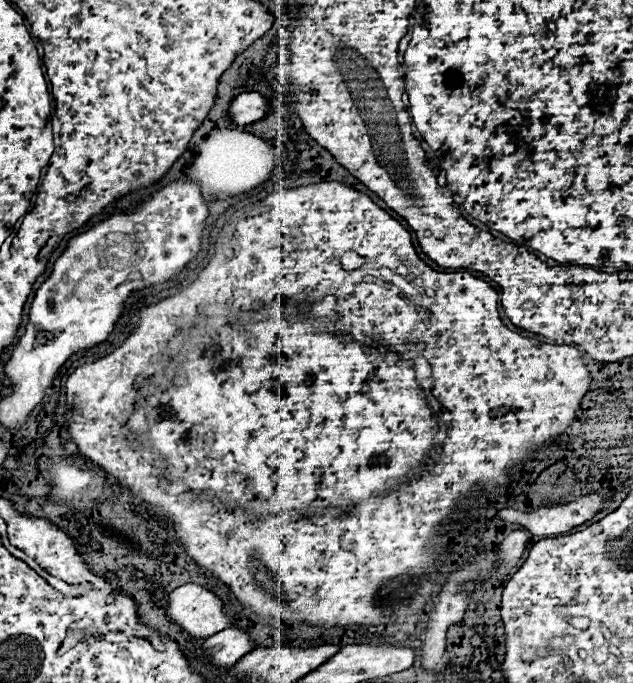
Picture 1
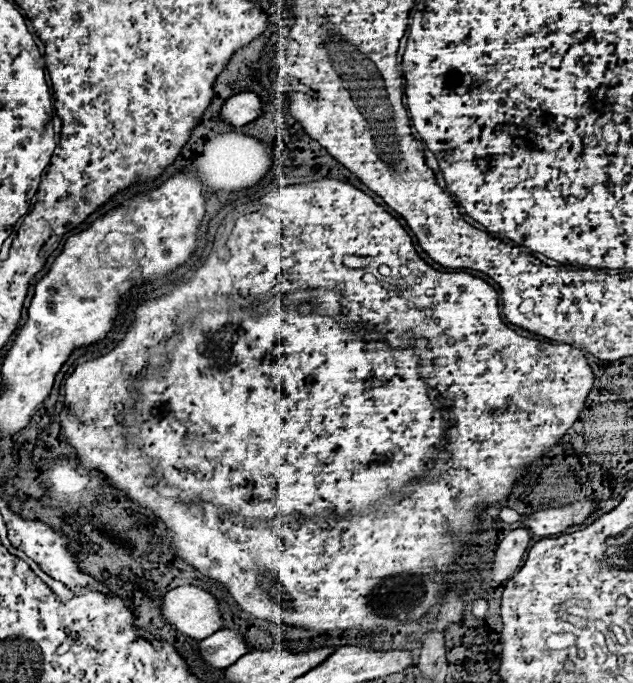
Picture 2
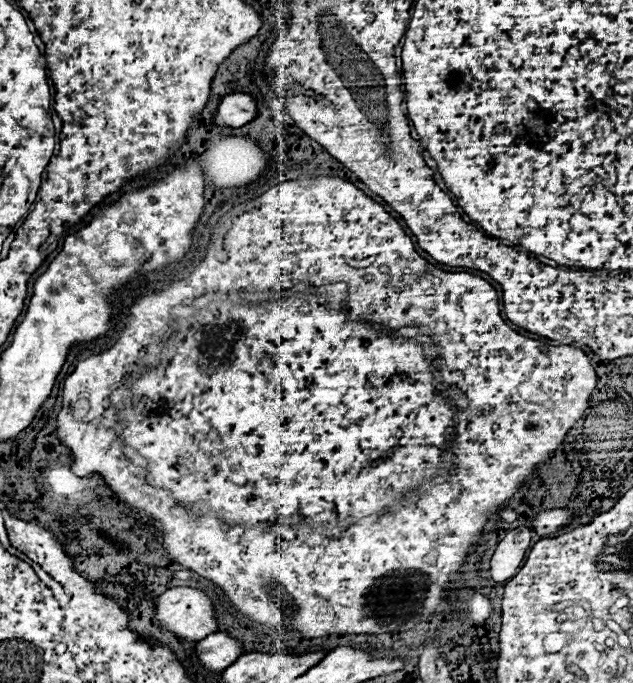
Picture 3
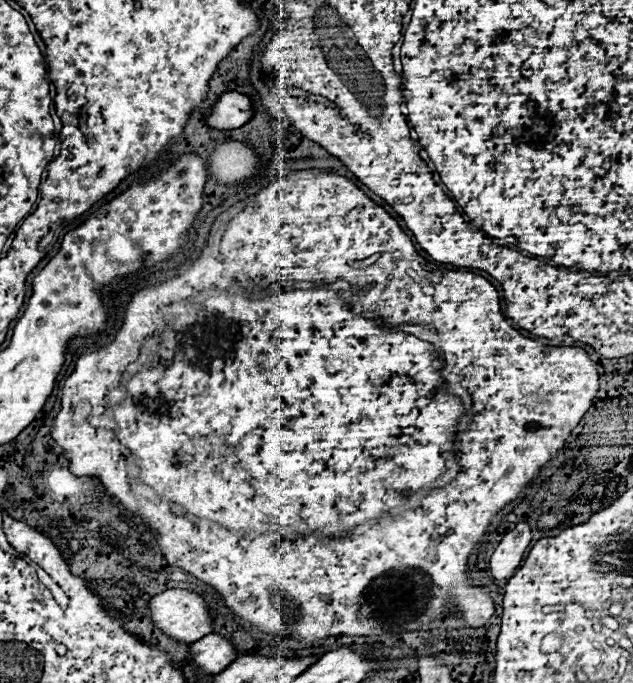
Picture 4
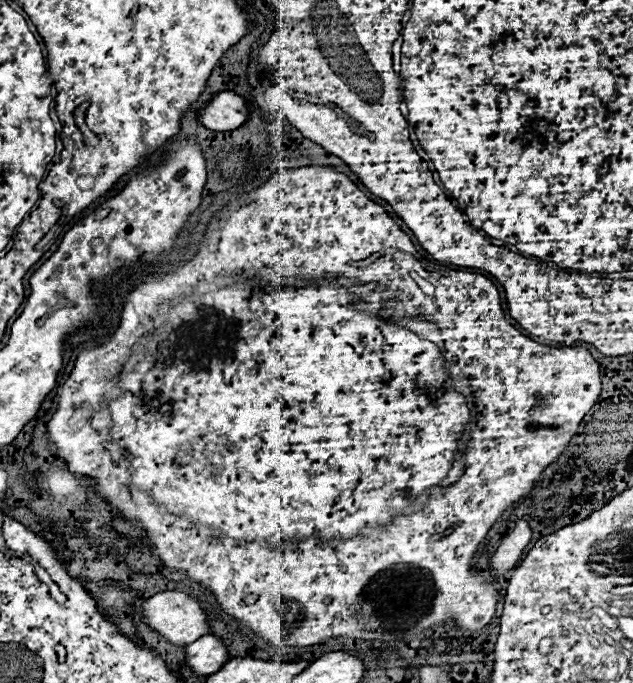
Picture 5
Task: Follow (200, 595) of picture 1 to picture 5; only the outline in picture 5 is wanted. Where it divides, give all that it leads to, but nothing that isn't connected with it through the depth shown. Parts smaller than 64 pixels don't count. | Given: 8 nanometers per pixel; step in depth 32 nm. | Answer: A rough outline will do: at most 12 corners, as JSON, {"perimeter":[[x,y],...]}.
{"perimeter":[[184,592],[144,600],[142,622],[174,646],[210,632]]}

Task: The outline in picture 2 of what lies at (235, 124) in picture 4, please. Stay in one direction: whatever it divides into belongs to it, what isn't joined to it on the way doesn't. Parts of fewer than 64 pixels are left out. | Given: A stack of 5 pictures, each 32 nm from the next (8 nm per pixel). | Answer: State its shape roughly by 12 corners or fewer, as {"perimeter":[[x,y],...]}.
{"perimeter":[[240,92],[224,100],[220,120],[244,126],[262,114],[260,98]]}

